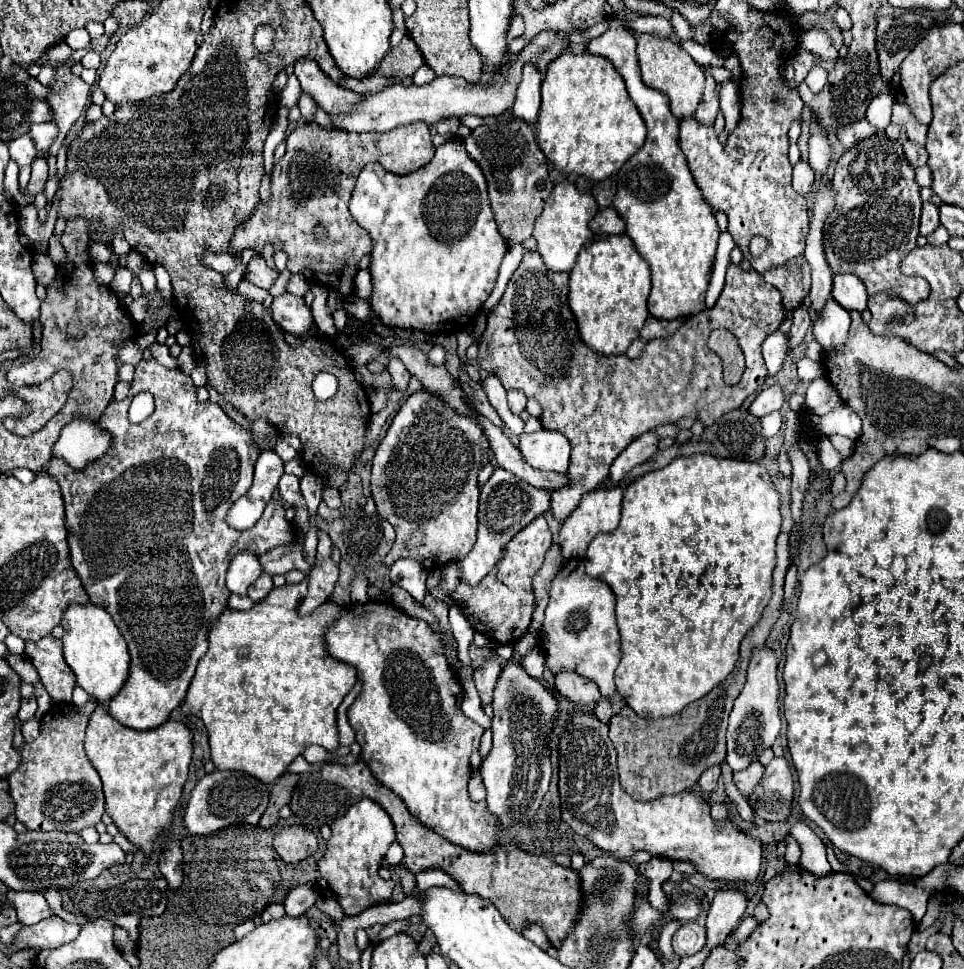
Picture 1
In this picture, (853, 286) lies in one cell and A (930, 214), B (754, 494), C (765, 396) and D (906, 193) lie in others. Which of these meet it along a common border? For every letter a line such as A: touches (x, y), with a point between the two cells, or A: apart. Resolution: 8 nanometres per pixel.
A: apart
B: apart
C: apart
D: touches (858, 280)

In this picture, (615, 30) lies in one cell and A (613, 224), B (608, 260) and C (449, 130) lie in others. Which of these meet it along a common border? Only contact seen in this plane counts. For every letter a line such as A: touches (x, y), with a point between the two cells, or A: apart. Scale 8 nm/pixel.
A: touches (620, 216)
B: touches (649, 268)
C: apart

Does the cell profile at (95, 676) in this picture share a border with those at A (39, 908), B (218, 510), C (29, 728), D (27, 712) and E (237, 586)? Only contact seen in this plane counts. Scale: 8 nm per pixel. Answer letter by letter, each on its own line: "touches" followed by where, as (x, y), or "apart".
A: apart
B: touches (123, 639)
C: apart
D: apart
E: apart

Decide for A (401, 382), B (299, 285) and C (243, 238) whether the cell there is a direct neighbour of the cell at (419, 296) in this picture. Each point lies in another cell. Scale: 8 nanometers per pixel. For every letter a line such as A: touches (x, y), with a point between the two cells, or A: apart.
A: apart
B: apart
C: touches (387, 171)

